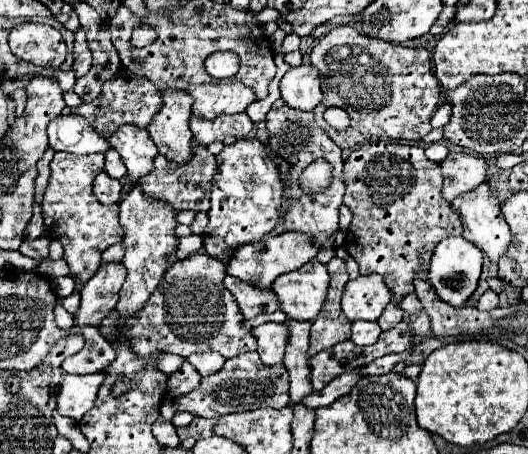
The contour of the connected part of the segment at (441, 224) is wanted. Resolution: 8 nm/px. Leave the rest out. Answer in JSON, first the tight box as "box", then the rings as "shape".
{"box":[344,143,462,297],"shape":[[[366,143],[360,149],[352,151],[344,163],[344,205],[354,213],[352,225],[346,231],[346,249],[358,261],[360,275],[378,273],[384,277],[384,283],[398,297],[404,297],[414,291],[414,277],[420,271],[422,253],[434,251],[436,243],[446,237],[462,235],[460,217],[452,211],[450,203],[442,197],[442,171],[440,165],[430,161],[424,155],[422,147],[400,145],[400,143]]]}

